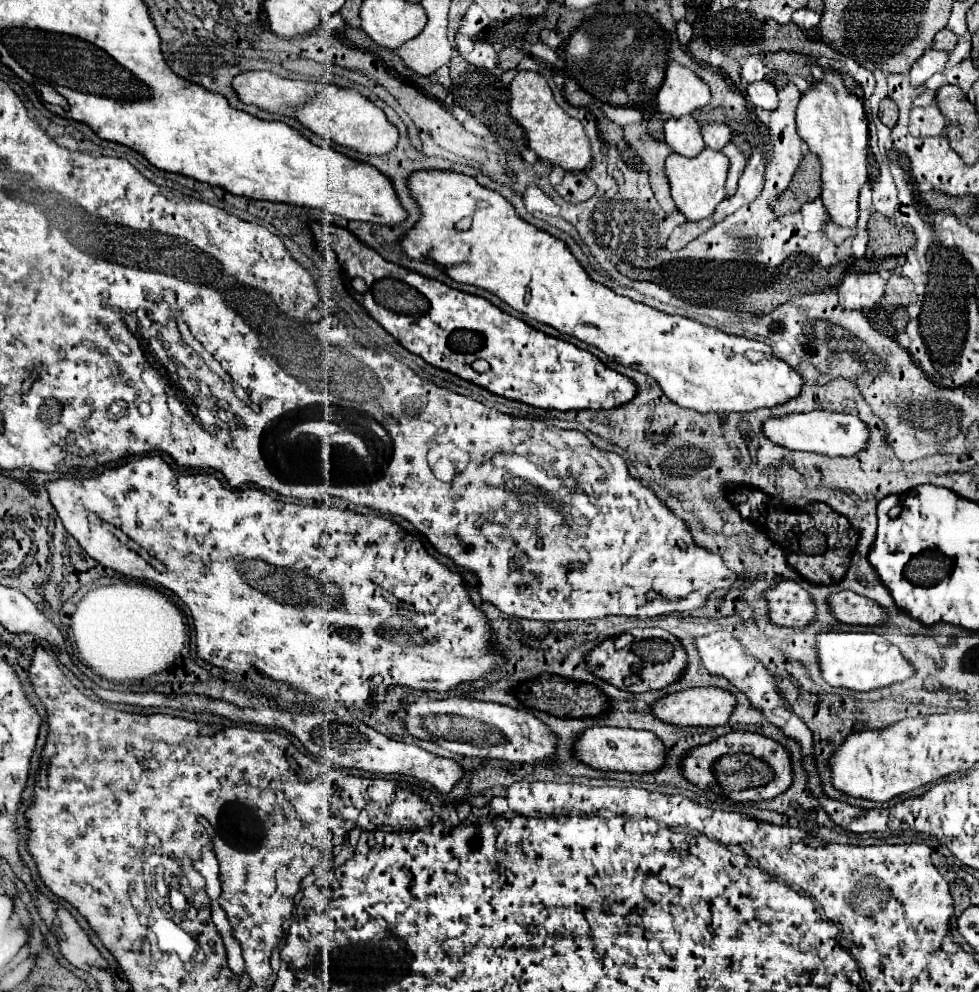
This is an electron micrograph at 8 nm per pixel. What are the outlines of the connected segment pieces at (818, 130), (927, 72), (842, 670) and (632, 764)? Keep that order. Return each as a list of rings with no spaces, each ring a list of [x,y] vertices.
[[[826,70],[822,80],[816,80],[804,94],[802,100],[798,104],[798,112],[796,112],[796,128],[800,138],[808,144],[810,152],[818,154],[820,162],[822,162],[822,202],[826,212],[830,214],[832,222],[840,224],[840,226],[854,226],[856,218],[858,218],[858,192],[860,186],[866,182],[868,172],[866,172],[866,164],[868,164],[868,122],[866,122],[866,114],[862,108],[860,98],[856,98],[854,94],[848,92],[848,88],[842,82],[842,76],[834,70]]]
[[[928,48],[920,56],[920,60],[916,60],[916,64],[912,66],[912,70],[910,70],[910,84],[912,86],[920,86],[930,76],[934,76],[936,72],[942,72],[944,66],[946,66],[946,60],[948,60],[948,54],[944,50]]]
[[[850,630],[850,632],[830,632],[818,636],[818,658],[822,668],[822,678],[830,686],[842,686],[856,692],[868,692],[896,682],[904,682],[916,674],[908,658],[898,646],[884,640],[874,640],[870,630]]]
[[[594,726],[582,732],[576,742],[578,758],[584,764],[590,764],[598,770],[612,772],[632,772],[632,774],[648,774],[656,772],[656,768],[664,766],[666,748],[660,744],[658,736],[652,736],[648,730],[632,730],[632,728],[610,728],[610,726]]]

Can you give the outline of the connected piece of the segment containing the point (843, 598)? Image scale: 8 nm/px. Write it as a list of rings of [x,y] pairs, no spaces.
[[[836,592],[828,598],[832,614],[844,622],[854,626],[880,626],[884,624],[884,608],[880,604],[872,604],[872,600],[864,596],[856,596],[854,592]]]

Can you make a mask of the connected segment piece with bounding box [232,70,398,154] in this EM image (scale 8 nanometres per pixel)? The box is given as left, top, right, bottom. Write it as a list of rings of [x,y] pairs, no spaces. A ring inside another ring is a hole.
[[[242,72],[232,80],[232,88],[244,104],[254,104],[262,110],[294,116],[312,132],[342,144],[346,148],[354,148],[362,154],[386,154],[398,144],[396,126],[386,120],[382,110],[374,106],[368,98],[364,98],[354,88],[320,84],[320,82],[300,82],[288,80],[272,72]]]

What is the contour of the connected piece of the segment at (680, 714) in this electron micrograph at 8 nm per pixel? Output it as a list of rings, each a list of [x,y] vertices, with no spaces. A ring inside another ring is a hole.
[[[688,688],[660,698],[652,712],[678,726],[724,726],[732,708],[736,708],[736,698],[724,688]]]

